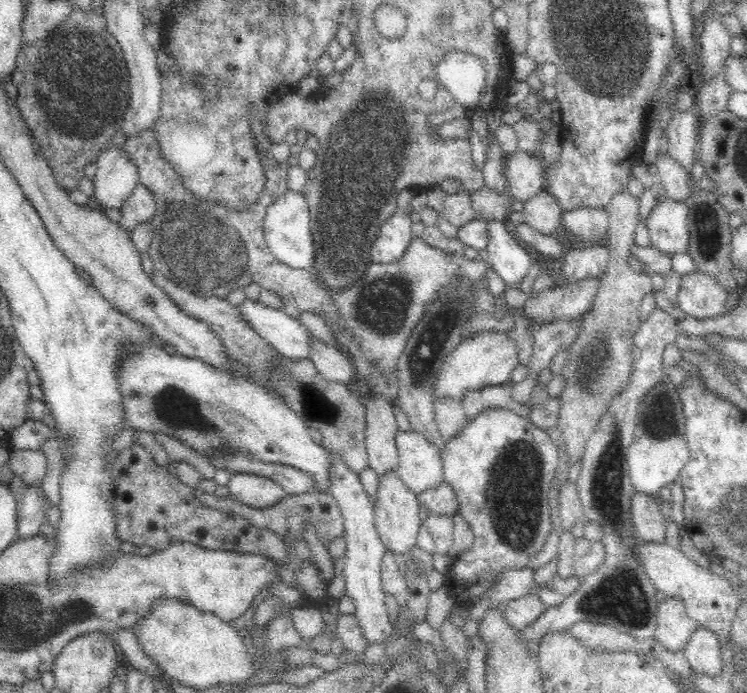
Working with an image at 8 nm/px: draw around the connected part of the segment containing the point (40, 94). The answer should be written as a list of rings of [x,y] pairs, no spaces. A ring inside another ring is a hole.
[[[76,5],[72,14],[49,31],[48,36],[24,46],[17,67],[24,81],[18,86],[15,106],[45,156],[56,184],[68,192],[76,189],[84,178],[84,168],[98,160],[116,132],[120,131],[120,122],[124,120],[127,108],[126,100],[122,100],[122,51],[107,29],[103,10],[102,15],[96,15],[93,7],[89,13],[84,13]],[[78,82],[86,84],[76,90]]]

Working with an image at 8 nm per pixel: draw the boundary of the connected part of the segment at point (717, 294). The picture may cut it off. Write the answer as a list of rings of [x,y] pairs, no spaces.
[[[701,271],[682,275],[677,308],[686,316],[698,320],[725,314],[729,293],[711,276]]]

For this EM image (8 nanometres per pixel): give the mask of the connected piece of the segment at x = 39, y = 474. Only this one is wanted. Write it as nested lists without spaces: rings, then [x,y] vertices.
[[[12,450],[7,460],[13,476],[20,476],[28,486],[39,486],[46,474],[46,457],[41,450]]]

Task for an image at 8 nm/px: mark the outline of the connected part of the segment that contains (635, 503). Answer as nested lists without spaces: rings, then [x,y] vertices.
[[[634,491],[630,512],[636,538],[644,543],[665,542],[666,522],[652,495]]]

